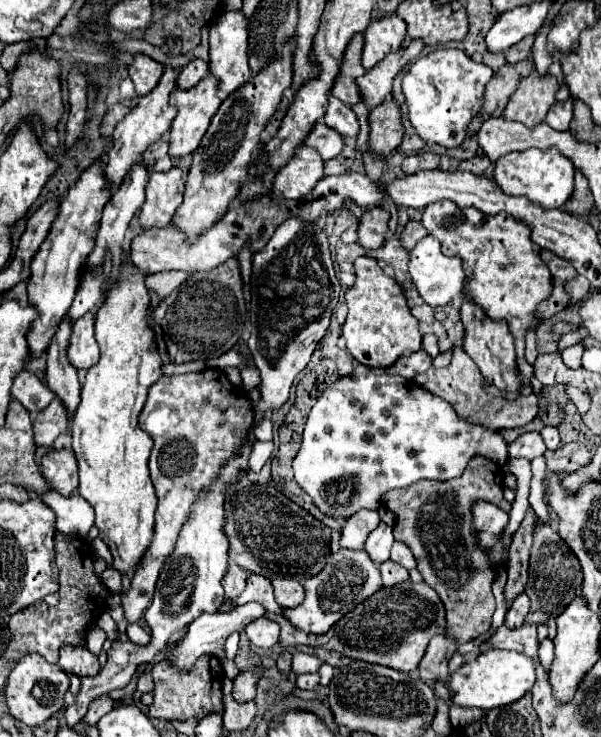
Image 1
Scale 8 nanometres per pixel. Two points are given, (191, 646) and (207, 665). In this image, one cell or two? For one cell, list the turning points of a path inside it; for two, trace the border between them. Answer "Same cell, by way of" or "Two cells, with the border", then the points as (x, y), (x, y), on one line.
Two cells, with the border (166, 659), (178, 672), (183, 673), (190, 672), (198, 658), (202, 656), (215, 656), (222, 661)

